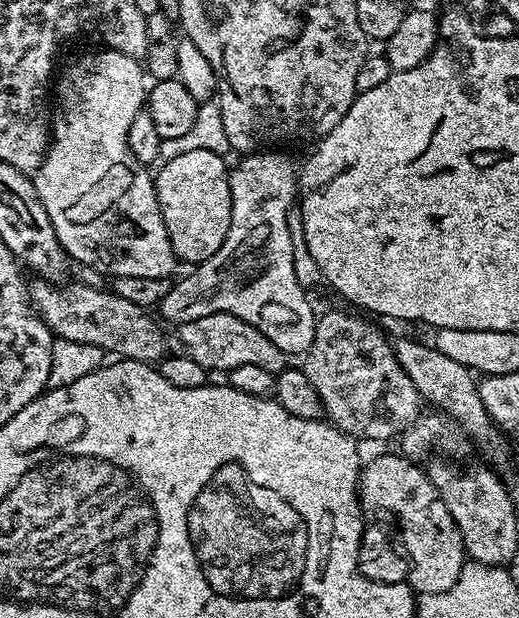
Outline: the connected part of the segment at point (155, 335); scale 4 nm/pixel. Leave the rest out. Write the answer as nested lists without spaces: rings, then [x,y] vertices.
[[[36,278],[33,281],[30,284],[32,306],[36,313],[44,319],[44,325],[50,329],[53,337],[86,346],[98,346],[104,353],[112,355],[113,352],[116,355],[113,357],[123,358],[128,362],[159,362],[169,355],[168,340],[159,328],[161,325],[155,319],[152,321],[148,317],[151,315],[145,309],[134,306],[134,302],[117,296],[111,290],[103,292],[102,289],[91,288],[88,284],[68,284],[65,288],[56,288],[60,286],[53,286],[46,280]]]

